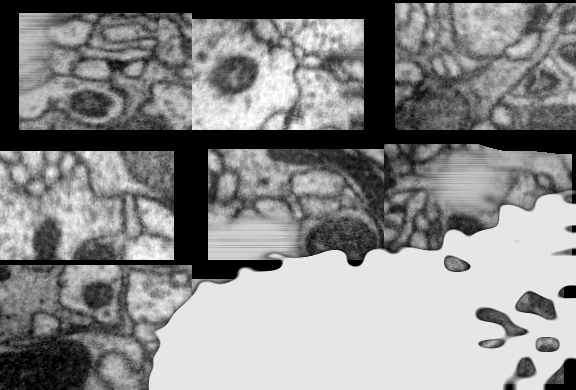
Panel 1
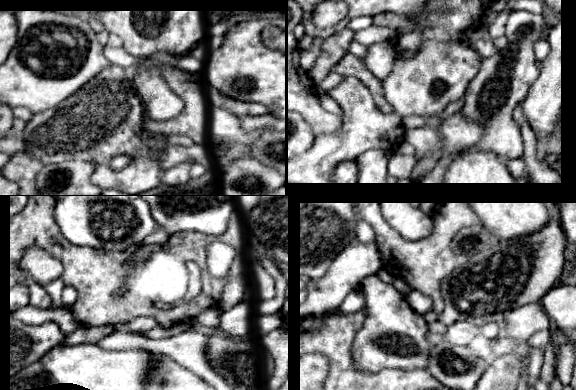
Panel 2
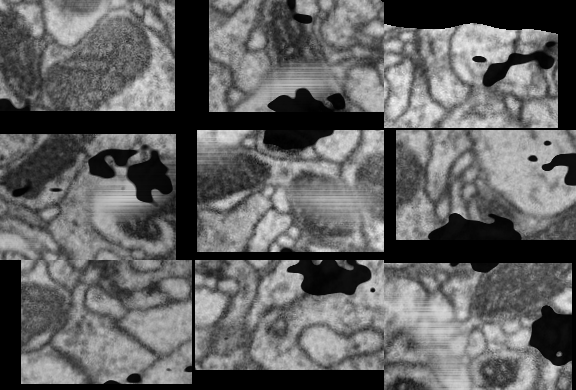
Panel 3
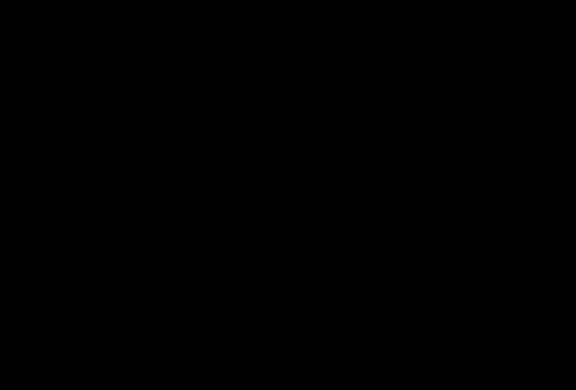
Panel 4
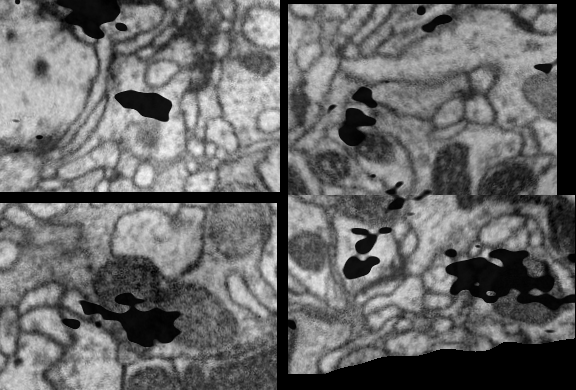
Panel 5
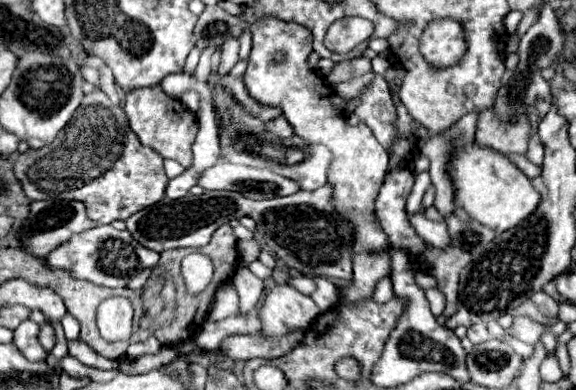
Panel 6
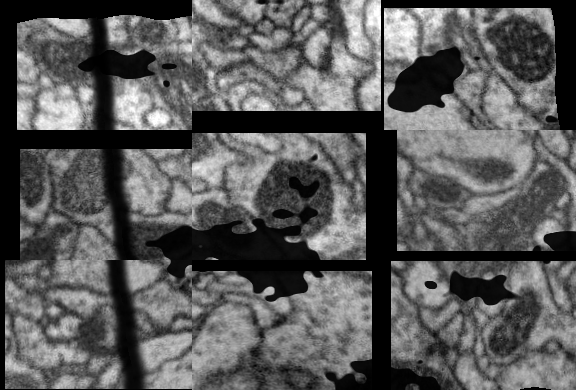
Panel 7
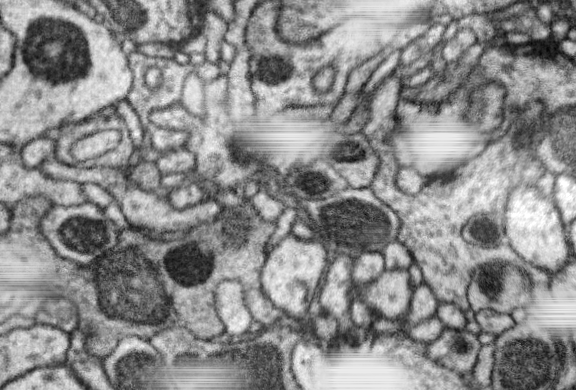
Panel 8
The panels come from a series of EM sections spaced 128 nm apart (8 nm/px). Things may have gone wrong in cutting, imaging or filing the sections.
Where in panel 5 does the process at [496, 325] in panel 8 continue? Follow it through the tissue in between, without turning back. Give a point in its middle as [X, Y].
[520, 240]

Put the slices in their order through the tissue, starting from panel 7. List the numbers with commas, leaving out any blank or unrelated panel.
7, 3, 6, 2, 8, 1, 5

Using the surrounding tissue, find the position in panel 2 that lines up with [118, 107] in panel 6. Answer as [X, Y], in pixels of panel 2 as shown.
[128, 73]

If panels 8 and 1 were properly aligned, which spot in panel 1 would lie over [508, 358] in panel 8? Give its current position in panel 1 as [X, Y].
[327, 242]

